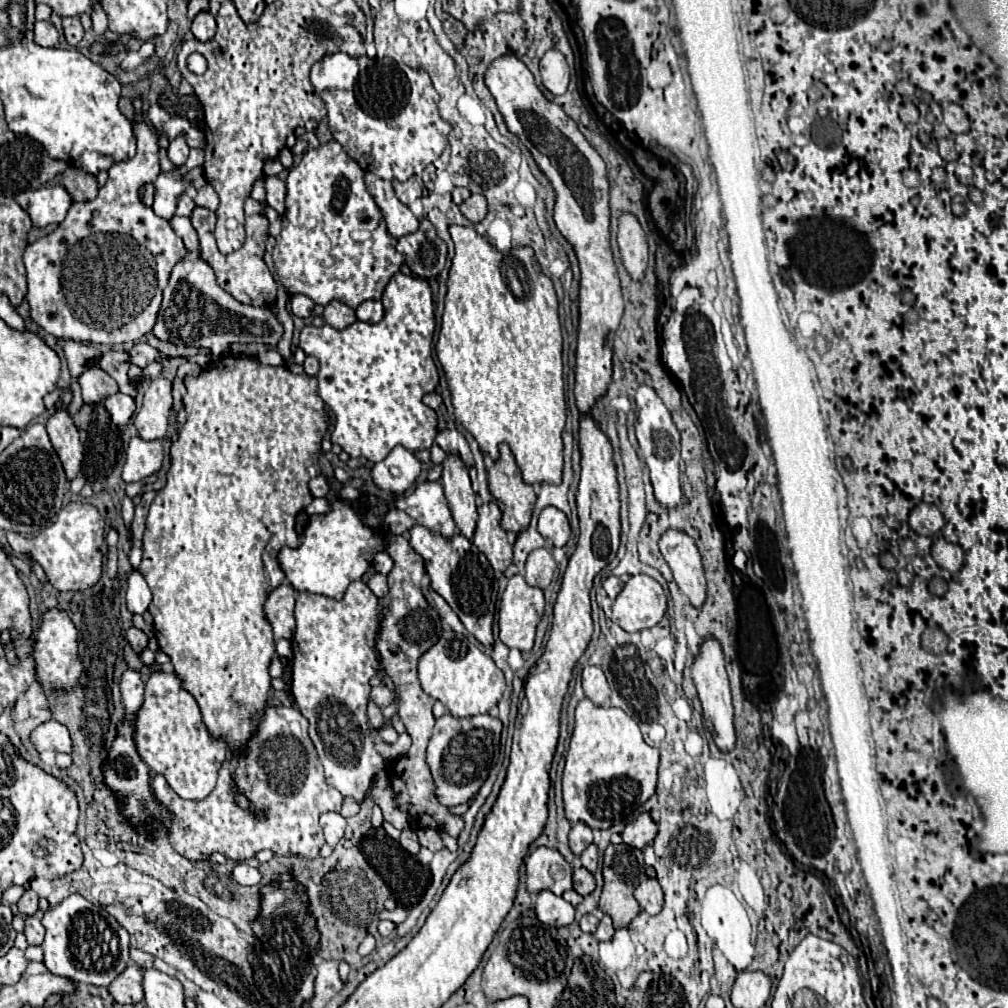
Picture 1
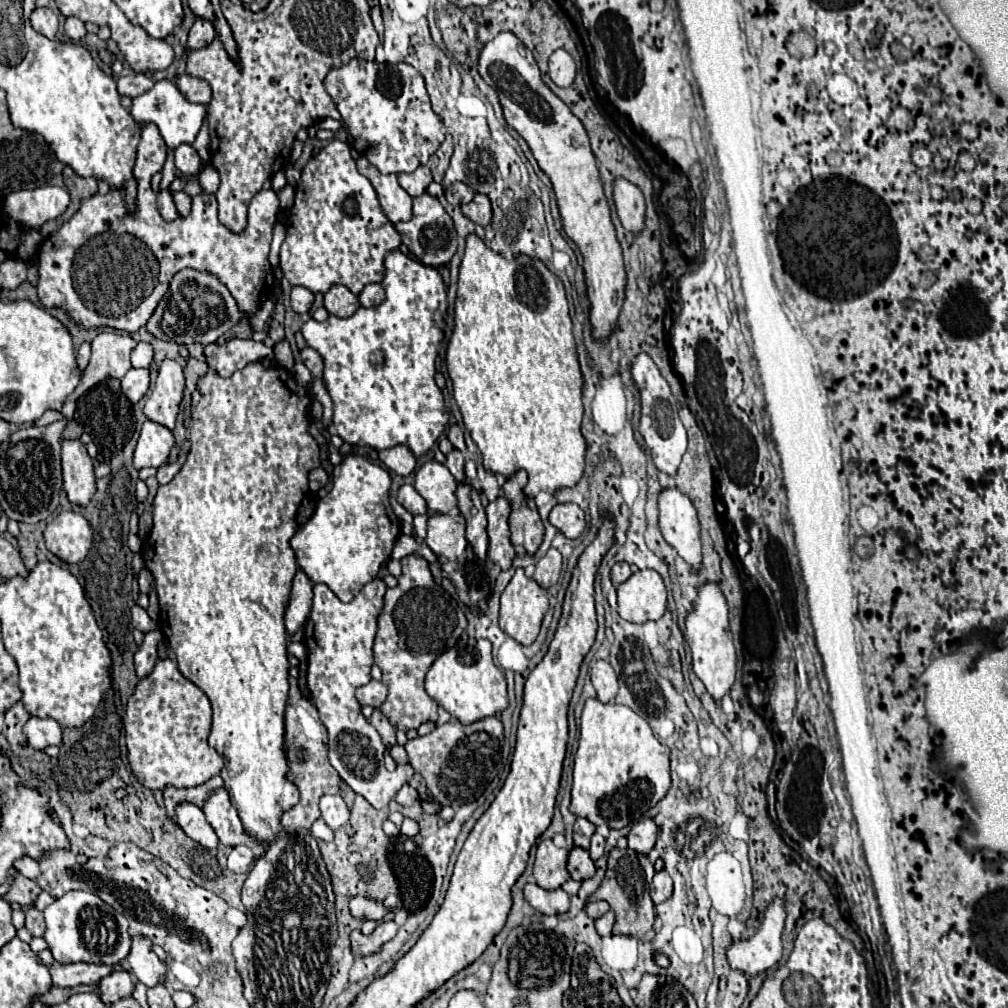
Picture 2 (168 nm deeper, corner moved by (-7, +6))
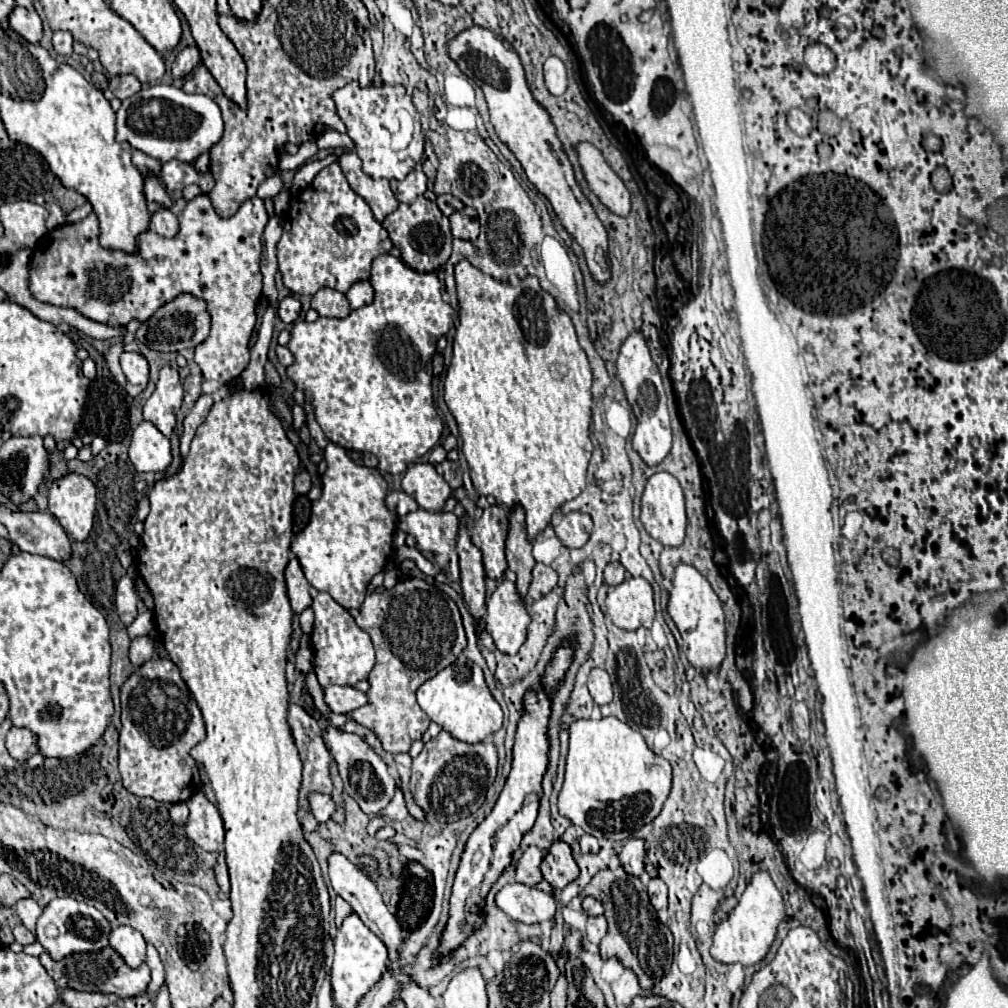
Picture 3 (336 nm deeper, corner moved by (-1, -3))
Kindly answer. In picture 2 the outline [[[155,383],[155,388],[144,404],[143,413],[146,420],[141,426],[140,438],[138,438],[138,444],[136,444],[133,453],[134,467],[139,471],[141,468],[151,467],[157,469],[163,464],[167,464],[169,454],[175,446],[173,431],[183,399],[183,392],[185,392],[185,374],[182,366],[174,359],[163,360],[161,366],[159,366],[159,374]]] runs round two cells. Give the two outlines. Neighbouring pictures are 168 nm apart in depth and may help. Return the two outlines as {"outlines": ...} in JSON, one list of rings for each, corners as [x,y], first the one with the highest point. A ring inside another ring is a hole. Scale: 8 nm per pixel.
{"outlines":[[[[174,359],[163,360],[155,383],[155,388],[144,404],[143,413],[146,419],[174,431],[185,392],[185,374],[182,366]]],[[[146,419],[141,426],[140,438],[134,450],[134,467],[139,471],[142,468],[158,468],[168,463],[169,454],[175,446],[173,431],[162,424]]]]}

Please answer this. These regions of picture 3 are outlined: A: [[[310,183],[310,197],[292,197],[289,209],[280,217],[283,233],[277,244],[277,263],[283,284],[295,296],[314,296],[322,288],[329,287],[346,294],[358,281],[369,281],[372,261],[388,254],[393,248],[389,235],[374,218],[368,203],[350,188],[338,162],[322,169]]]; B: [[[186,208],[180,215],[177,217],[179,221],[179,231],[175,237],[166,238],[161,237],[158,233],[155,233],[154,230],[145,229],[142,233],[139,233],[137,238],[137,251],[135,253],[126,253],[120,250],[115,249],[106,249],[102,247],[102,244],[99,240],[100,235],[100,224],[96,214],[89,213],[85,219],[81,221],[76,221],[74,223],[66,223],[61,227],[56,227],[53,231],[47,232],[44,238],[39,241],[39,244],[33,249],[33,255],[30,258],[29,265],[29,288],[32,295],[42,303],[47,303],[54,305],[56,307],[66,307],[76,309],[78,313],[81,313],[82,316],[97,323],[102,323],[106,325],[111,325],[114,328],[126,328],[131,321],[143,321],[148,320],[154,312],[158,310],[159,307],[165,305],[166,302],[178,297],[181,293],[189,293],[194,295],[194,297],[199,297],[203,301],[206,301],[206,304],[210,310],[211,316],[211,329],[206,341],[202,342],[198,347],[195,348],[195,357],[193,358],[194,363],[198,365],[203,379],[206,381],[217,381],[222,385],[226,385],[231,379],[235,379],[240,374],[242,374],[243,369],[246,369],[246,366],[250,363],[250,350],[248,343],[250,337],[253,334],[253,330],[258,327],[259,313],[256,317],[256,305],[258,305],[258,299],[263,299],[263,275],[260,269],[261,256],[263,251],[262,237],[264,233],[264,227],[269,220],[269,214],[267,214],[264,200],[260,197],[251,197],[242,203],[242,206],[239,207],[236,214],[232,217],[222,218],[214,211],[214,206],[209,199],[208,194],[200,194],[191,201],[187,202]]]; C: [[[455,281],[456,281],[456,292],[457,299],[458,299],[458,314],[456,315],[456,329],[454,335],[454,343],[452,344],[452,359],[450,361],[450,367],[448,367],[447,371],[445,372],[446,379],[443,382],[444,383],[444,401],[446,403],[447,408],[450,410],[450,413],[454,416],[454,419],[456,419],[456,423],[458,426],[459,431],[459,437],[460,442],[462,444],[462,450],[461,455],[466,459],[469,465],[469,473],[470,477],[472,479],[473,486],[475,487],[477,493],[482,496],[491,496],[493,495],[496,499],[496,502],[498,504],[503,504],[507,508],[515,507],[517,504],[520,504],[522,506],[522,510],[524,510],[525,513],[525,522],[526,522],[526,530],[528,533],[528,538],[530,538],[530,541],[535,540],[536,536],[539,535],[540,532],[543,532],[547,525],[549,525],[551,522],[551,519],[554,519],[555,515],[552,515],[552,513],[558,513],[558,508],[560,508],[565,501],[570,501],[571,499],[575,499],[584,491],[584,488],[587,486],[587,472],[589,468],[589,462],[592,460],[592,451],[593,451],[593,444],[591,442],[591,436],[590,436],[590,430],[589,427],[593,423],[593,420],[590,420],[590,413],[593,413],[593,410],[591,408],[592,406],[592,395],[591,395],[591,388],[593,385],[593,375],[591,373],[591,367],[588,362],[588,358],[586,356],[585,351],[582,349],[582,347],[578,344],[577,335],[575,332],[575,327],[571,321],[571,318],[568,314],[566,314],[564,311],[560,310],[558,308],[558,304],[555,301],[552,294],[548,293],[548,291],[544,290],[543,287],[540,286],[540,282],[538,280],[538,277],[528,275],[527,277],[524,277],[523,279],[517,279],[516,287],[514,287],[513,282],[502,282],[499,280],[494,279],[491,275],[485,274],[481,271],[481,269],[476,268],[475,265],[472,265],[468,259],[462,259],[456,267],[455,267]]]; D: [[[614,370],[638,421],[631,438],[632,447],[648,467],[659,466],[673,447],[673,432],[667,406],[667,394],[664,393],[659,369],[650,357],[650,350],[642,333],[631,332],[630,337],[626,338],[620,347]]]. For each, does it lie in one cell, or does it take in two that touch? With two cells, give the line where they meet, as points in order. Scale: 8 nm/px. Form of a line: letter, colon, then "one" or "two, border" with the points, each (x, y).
A: one
B: one
C: one
D: one

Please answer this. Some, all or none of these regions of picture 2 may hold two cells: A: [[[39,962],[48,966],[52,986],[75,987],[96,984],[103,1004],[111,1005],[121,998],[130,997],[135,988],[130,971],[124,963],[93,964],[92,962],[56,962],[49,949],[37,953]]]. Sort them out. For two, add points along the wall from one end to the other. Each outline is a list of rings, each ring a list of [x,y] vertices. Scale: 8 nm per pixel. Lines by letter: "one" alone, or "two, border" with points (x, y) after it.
A: two, border (127, 970), (113, 971), (101, 978), (96, 984)

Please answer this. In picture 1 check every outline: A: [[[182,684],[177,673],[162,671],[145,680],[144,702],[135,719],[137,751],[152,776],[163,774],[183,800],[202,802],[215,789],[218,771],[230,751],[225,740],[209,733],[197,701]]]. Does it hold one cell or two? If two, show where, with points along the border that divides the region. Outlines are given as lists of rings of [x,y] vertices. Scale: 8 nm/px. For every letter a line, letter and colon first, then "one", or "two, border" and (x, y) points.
A: one

